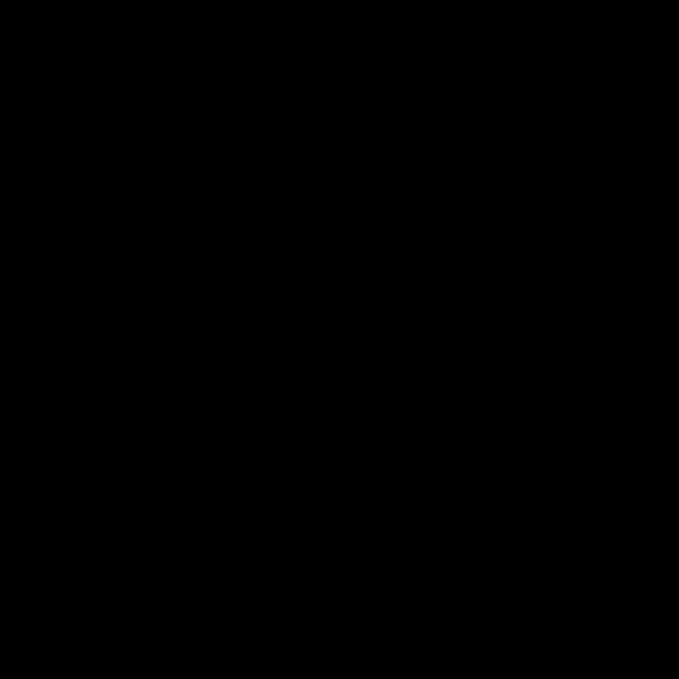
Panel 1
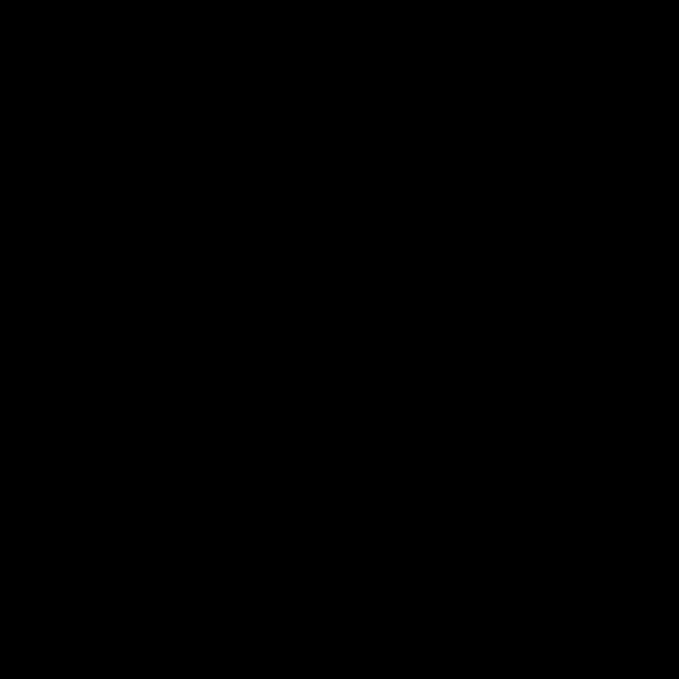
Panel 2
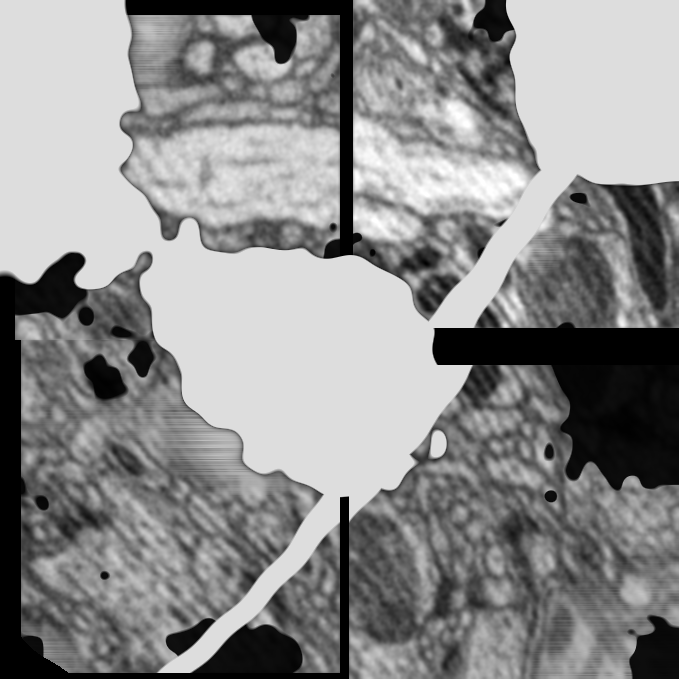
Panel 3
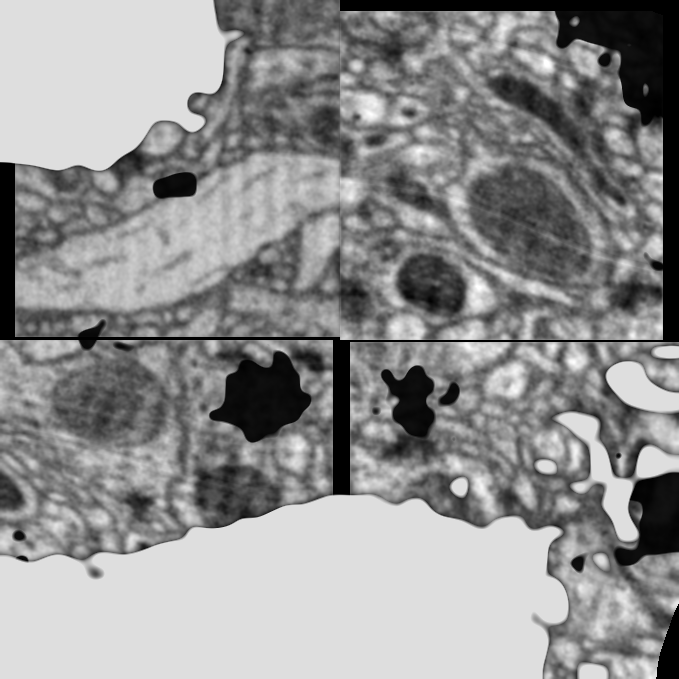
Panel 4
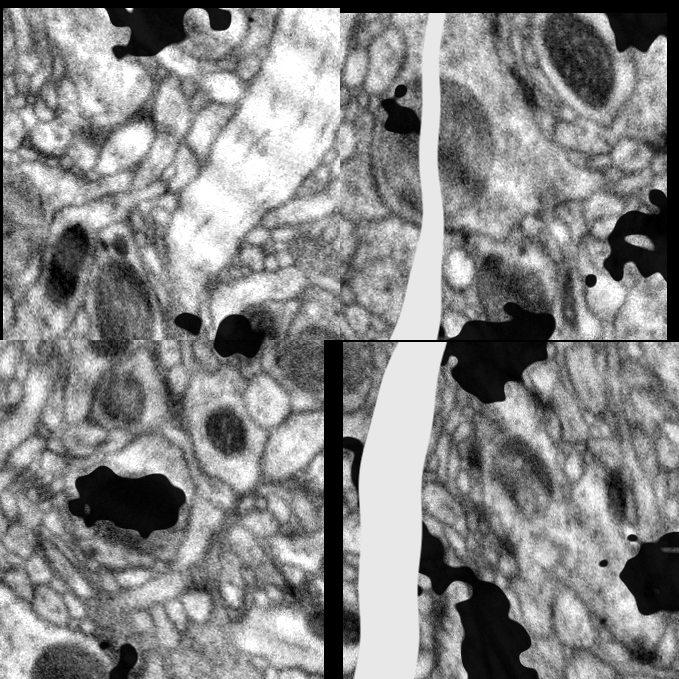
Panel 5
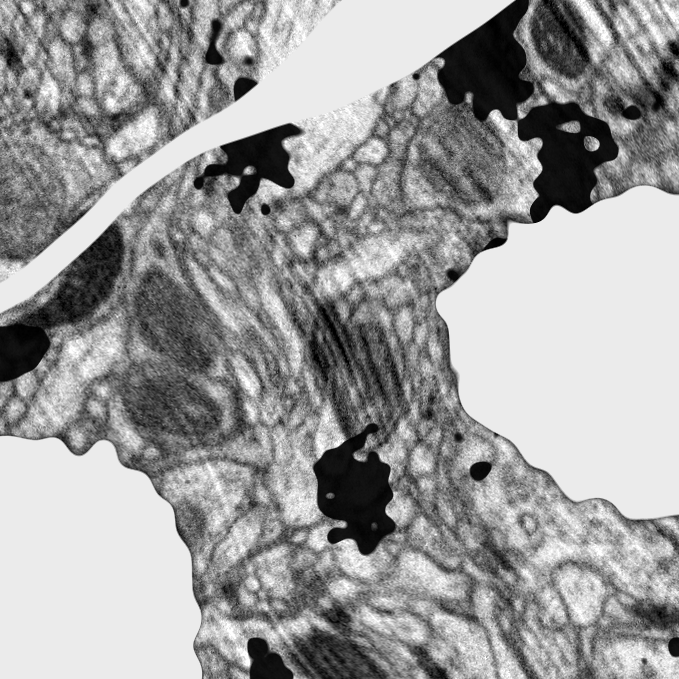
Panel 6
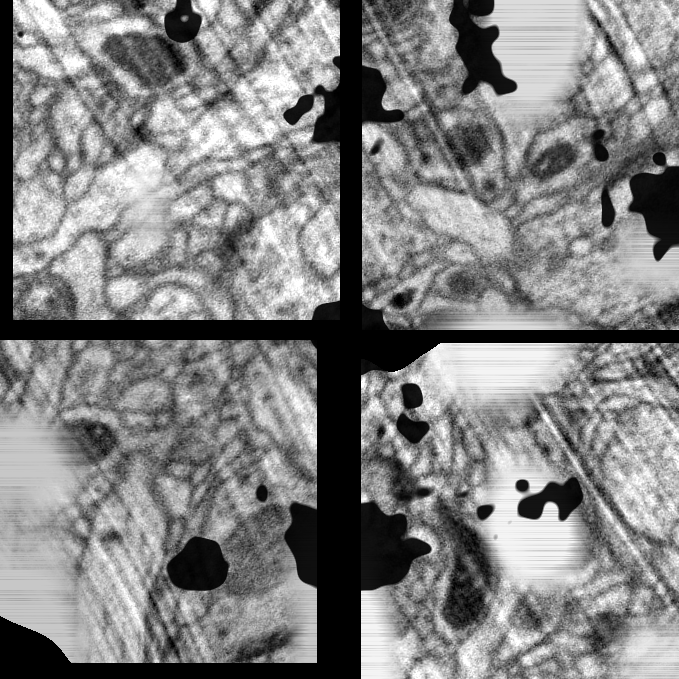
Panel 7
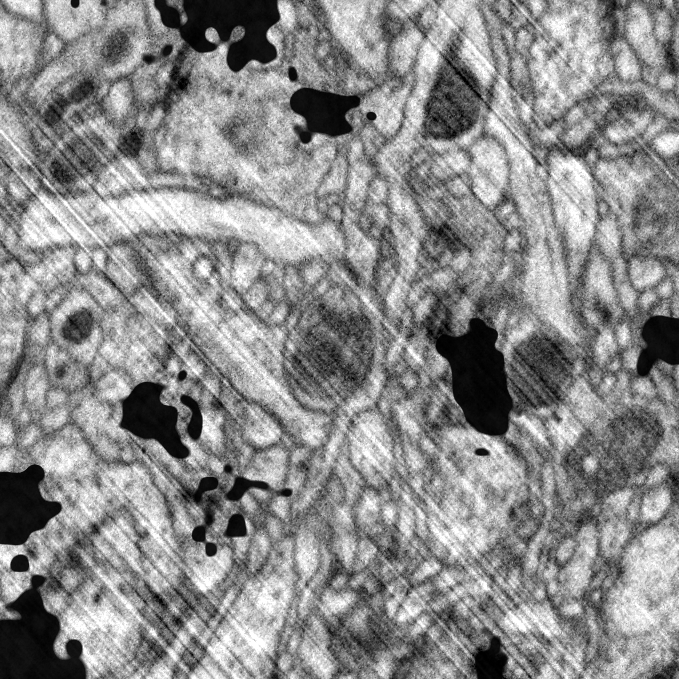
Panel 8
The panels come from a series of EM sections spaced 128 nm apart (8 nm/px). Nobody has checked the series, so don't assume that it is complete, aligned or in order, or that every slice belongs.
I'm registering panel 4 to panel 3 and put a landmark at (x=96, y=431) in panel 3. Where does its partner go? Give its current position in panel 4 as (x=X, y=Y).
(x=148, y=537)

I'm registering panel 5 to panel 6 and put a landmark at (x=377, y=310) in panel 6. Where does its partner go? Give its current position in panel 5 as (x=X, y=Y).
(x=338, y=312)

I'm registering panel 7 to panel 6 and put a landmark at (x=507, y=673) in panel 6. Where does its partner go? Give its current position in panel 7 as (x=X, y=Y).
(x=302, y=129)

